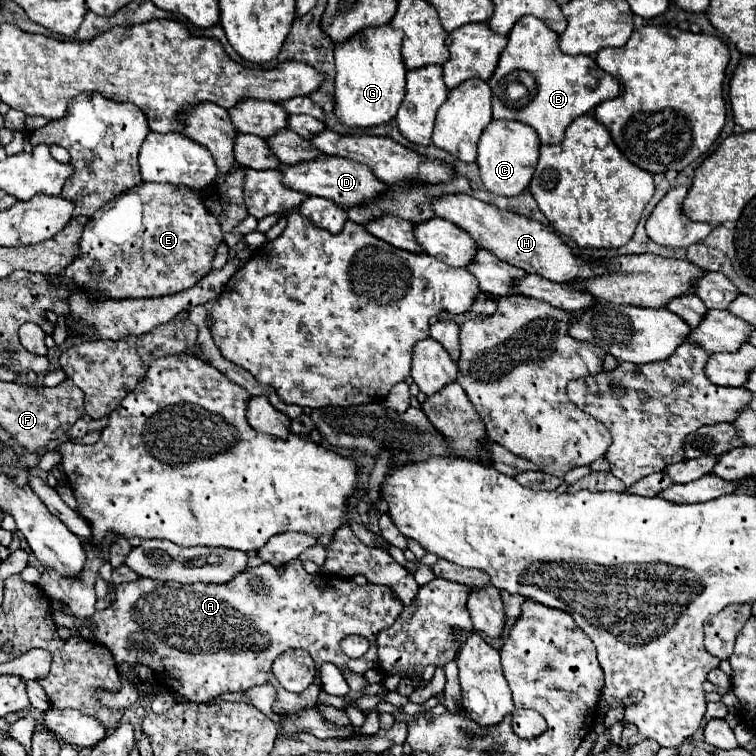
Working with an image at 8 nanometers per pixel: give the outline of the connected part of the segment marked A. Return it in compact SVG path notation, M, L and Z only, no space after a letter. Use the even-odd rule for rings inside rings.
M295 558L293 562L285 564L285 572L279 574L273 566L261 564L257 568L249 568L237 578L229 580L227 584L181 584L181 582L159 582L151 578L139 578L133 582L123 582L115 586L117 598L115 602L97 614L97 642L105 644L113 656L127 656L127 658L139 658L139 662L145 662L147 666L153 666L153 672L159 674L161 686L189 698L191 702L209 702L211 698L225 694L225 692L245 692L253 686L271 682L277 688L277 700L273 704L273 710L277 714L301 710L305 706L313 706L317 702L317 694L321 688L319 668L323 662L333 662L337 668L349 668L351 672L363 674L369 668L377 668L377 648L375 640L377 634L383 628L389 628L397 616L403 610L403 604L399 598L393 596L389 588L377 586L377 584L365 584L357 586L353 580L341 580L341 578L327 578L325 574L311 576L303 570L301 560ZM251 576L261 576L267 584L267 592L263 596L257 596L249 588ZM133 632L141 632L149 644L153 644L153 650L133 646L129 640ZM347 634L359 634L369 640L369 650L365 656L351 660L343 654L339 642ZM289 648L301 648L311 654L315 660L317 676L313 680L313 686L303 690L301 694L287 692L281 688L279 680L271 672L273 660L289 650Z

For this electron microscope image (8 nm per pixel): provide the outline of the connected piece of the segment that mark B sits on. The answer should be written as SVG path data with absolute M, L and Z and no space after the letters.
M523 16L509 32L509 42L499 56L489 80L495 120L517 120L535 128L541 144L559 144L567 126L605 100L617 98L619 82L605 74L593 56L569 56L557 46L557 34L535 16Z

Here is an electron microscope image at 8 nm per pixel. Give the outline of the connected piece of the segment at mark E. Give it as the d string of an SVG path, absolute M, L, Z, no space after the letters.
M139 184L97 210L79 240L79 256L61 272L81 290L95 290L109 300L159 298L177 294L197 284L209 270L223 232L213 214L203 206L197 192L183 184Z

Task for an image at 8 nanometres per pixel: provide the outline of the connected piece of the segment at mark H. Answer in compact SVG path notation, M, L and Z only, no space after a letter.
M469 194L439 196L435 198L431 208L435 216L445 218L457 224L461 230L469 232L479 248L493 252L497 258L517 268L523 268L529 274L531 272L541 274L543 278L553 280L553 282L571 282L573 278L587 278L589 274L597 274L597 270L591 270L593 266L589 266L589 262L575 256L571 248L557 234L549 232L549 228L537 220L531 220L531 218L525 218L525 216L519 216L507 210L499 210Z

